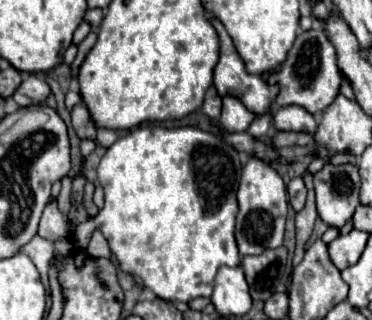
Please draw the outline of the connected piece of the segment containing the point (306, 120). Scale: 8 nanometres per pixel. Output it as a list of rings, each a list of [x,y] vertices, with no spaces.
[[[300,106],[280,108],[274,114],[272,124],[276,130],[294,130],[294,132],[308,132],[308,134],[314,134],[318,128],[314,116]]]

